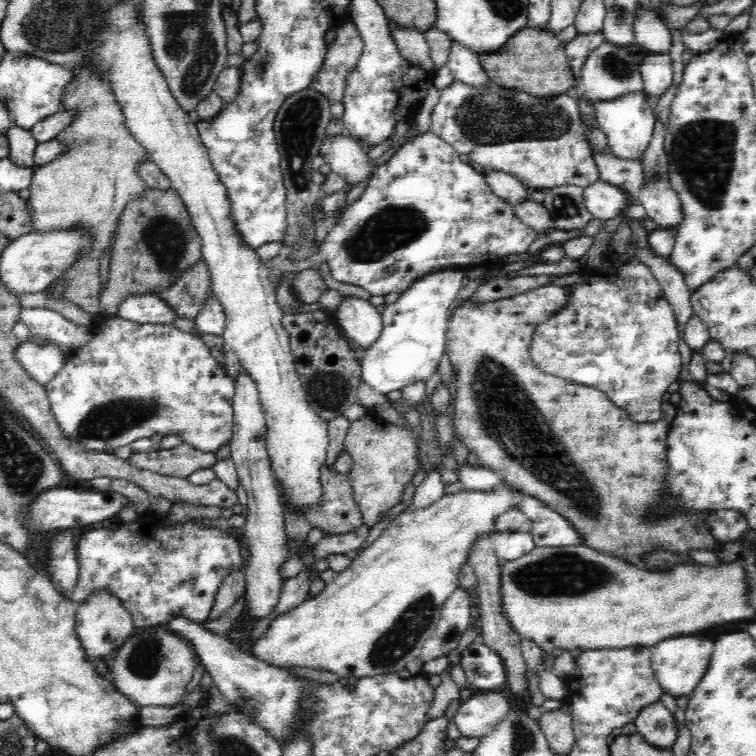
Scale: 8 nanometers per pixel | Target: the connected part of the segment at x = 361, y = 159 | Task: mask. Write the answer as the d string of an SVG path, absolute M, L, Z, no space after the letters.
M346 134L325 138L321 155L332 172L340 175L352 187L372 180L378 168L374 160L369 160L368 153Z

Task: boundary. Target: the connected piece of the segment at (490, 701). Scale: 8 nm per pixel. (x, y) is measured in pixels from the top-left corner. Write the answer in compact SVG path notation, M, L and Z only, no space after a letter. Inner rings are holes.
M498 691L474 694L456 714L456 726L463 737L476 738L487 735L508 716L512 704L510 699L502 696Z

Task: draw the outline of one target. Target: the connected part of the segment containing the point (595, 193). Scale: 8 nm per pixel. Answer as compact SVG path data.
M602 180L582 190L582 202L593 218L603 222L620 214L626 208L626 193Z

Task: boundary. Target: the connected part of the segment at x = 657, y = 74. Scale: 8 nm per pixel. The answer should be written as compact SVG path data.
M669 51L649 52L639 69L643 78L643 90L647 94L661 96L672 83L672 58Z

